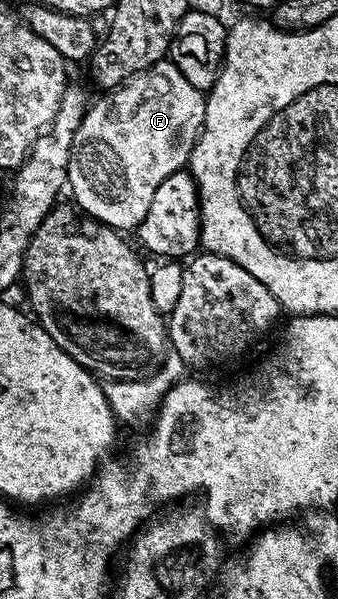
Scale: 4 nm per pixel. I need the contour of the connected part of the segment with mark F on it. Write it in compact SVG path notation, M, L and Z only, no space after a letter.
M161 61L155 63L153 67L146 71L140 72L134 78L123 83L121 87L113 87L105 90L100 100L93 102L91 106L85 110L84 119L78 125L78 129L74 133L74 141L70 145L70 165L68 166L68 187L72 195L76 198L75 206L81 212L85 211L89 215L89 220L95 221L97 224L111 227L121 233L128 233L128 230L139 228L142 217L146 217L146 209L150 209L150 201L154 201L154 189L158 189L158 185L162 185L162 181L166 181L166 177L170 177L170 173L185 170L189 166L192 158L192 150L196 144L196 138L200 136L204 130L204 100L205 92L194 89L194 85L190 85L190 81L186 81L186 77L182 77L182 73L170 61Z

